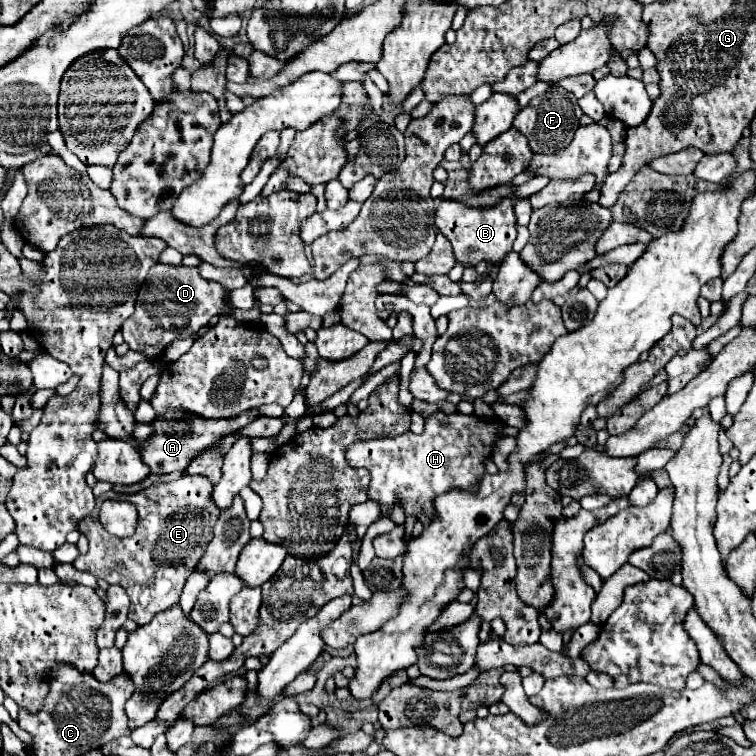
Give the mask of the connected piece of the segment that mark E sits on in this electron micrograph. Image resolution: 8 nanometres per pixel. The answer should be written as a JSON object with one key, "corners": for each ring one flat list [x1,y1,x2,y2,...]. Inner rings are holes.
{"corners":[[183,475,171,483,157,483,133,495,121,495,115,491,96,498,95,511,79,521,77,531,89,539,89,553,79,555,73,561,75,569,87,571,97,579,105,579,109,585,123,585,131,597,129,619,137,625,149,623,155,613,169,609,179,603,181,589,189,575,195,571,199,557,205,553,213,525,219,517,219,507,211,501,213,485,203,475],[105,499,131,501,139,511,139,523,133,537,111,541,111,535,99,523,99,507]]}

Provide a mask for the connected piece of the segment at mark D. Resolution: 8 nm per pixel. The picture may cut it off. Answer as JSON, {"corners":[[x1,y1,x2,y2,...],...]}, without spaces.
{"corners":[[157,263,149,269,147,279,143,281,135,313,123,323,123,337,131,351,139,351,153,361,163,355,167,345,175,339,185,339,195,335,201,327,205,327,215,315,233,315,235,307,229,301,231,291,225,291,223,285,207,281,199,275,197,267,171,267]]}

